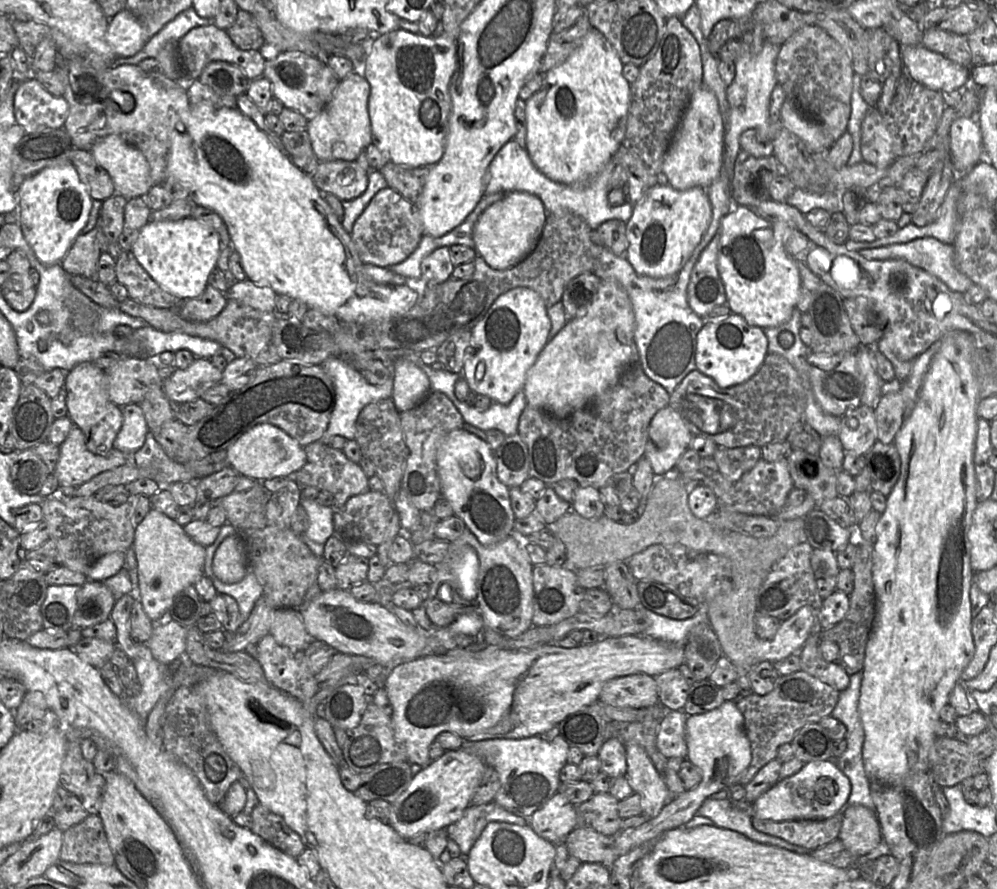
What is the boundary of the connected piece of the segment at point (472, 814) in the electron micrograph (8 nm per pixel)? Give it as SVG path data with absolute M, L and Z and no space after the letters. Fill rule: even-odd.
M494 801L483 805L470 805L462 816L445 830L447 837L453 840L465 858L484 828L491 822L503 822L518 826L529 825L528 819L510 813Z

